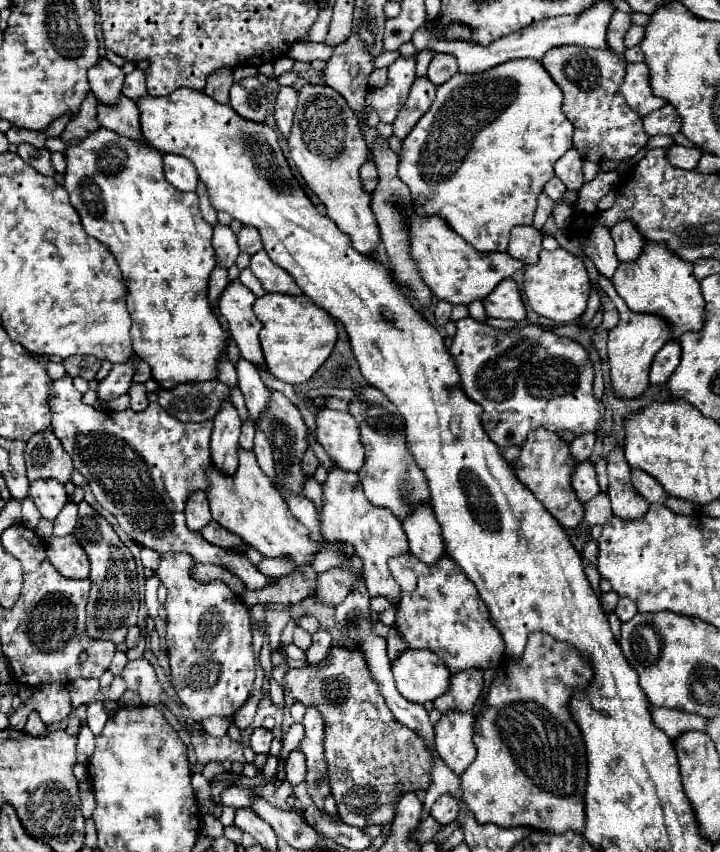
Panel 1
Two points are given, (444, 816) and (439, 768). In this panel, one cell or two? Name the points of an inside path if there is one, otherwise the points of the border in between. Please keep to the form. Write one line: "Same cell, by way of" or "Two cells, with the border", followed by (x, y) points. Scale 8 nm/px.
Two cells, with the border (429, 815), (435, 801), (444, 794), (452, 794), (452, 796), (456, 796), (461, 801)

